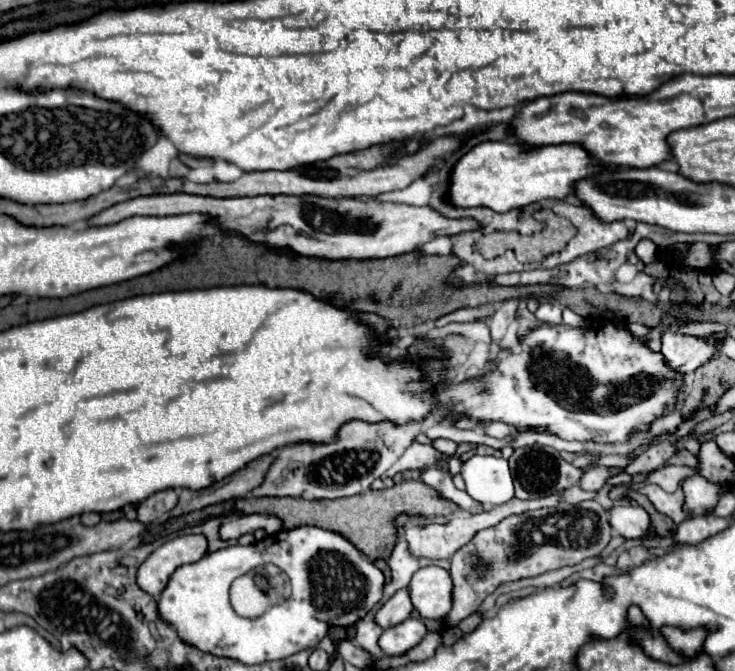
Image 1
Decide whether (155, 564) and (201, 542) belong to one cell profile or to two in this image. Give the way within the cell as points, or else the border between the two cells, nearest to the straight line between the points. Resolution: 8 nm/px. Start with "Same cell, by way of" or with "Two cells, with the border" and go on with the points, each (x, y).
Same cell, by way of (156, 558)

